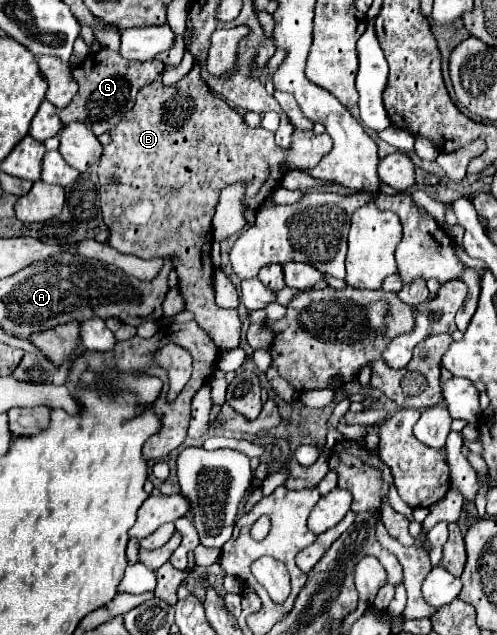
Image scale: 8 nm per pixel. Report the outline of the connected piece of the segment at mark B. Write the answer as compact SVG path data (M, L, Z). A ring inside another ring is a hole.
M198 64L188 72L178 84L164 86L160 80L144 86L138 92L134 108L110 130L110 144L104 146L102 158L98 162L98 178L102 184L100 190L100 210L102 220L110 230L108 244L124 254L134 254L140 258L166 256L172 258L174 269L180 278L180 294L186 300L186 310L194 314L194 320L214 338L218 348L234 350L240 340L240 318L236 310L218 308L214 302L212 272L214 264L210 260L210 242L212 242L212 216L218 204L220 190L236 182L248 182L248 200L246 200L246 220L254 224L256 208L272 194L282 182L282 164L288 160L296 170L314 168L322 156L332 150L332 138L328 134L314 134L314 130L296 130L292 136L292 148L282 150L274 144L274 132L264 130L262 126L250 128L244 118L220 98L210 94L210 88L200 78ZM118 176L118 184L110 184L110 178ZM140 202L150 206L148 214L144 208L136 208Z

